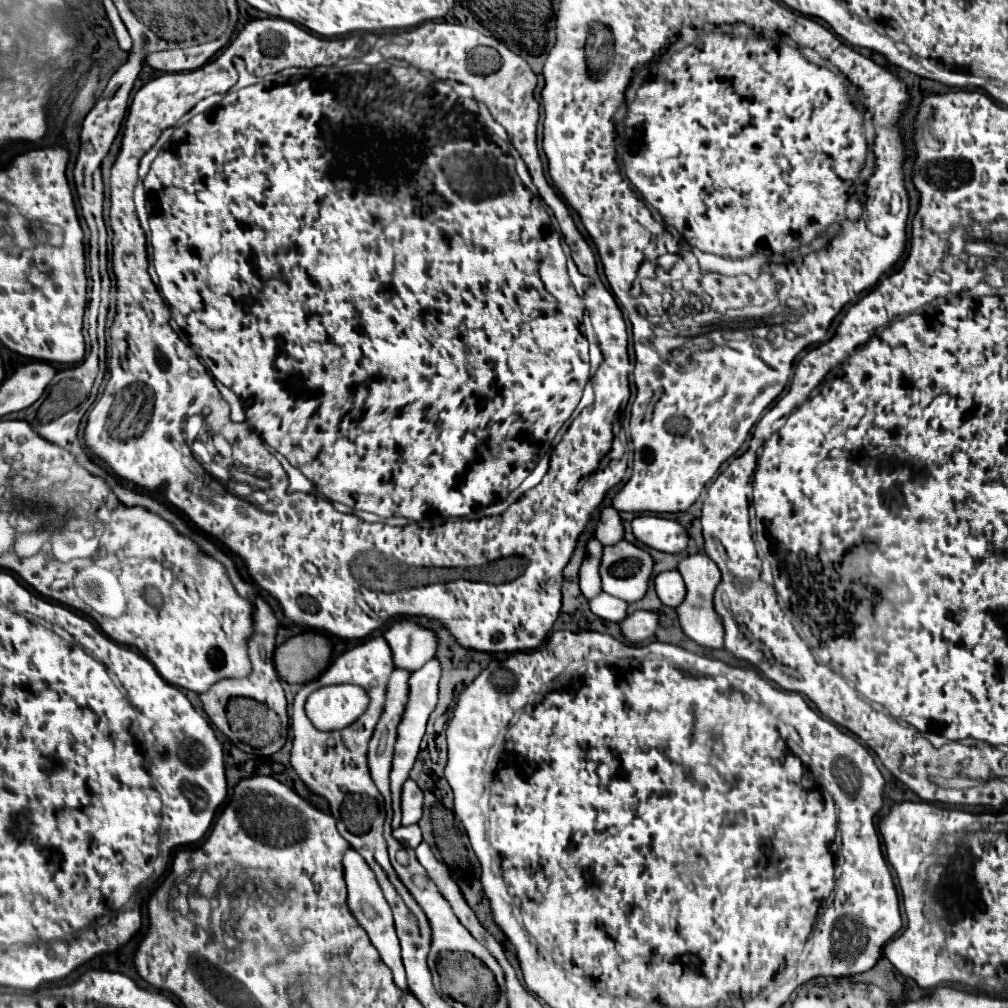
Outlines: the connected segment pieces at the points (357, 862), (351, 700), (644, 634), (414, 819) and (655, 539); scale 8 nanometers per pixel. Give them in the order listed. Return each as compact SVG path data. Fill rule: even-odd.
M349 848L345 854L343 854L343 870L345 870L345 882L347 882L347 902L349 902L349 910L351 914L357 918L359 926L369 934L373 946L377 948L381 960L385 962L385 966L393 972L393 980L395 984L405 990L405 992L411 992L409 990L409 984L407 984L407 978L405 978L405 968L403 968L403 962L401 962L401 948L399 948L399 938L395 934L395 924L393 924L393 914L391 914L391 908L371 872L371 868L367 868L367 862L361 858L361 854L353 848Z
M335 684L315 690L305 704L307 718L317 730L331 732L353 724L367 710L367 694L359 686Z
M637 610L637 612L629 614L625 620L621 620L619 626L621 626L621 634L629 642L631 640L645 642L657 630L657 614L655 612L647 612L647 610Z
M407 780L403 786L403 796L401 796L401 810L403 810L401 826L417 824L421 818L421 808L423 808L423 792L413 780Z
M641 514L633 518L631 526L639 542L661 552L681 552L689 544L687 530L675 520L667 520L655 514Z

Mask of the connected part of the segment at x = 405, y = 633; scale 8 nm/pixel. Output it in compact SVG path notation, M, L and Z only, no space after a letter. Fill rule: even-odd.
M401 620L395 622L383 638L387 640L391 652L393 652L393 664L395 668L415 672L425 662L429 662L437 652L437 638L431 630L421 628L415 622Z

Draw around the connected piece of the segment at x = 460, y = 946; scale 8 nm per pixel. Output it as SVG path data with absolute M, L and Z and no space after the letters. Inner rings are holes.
M409 864L407 870L395 870L399 880L407 886L407 890L411 892L411 896L417 900L417 904L423 908L423 912L429 918L429 926L431 926L431 934L433 934L433 942L431 942L431 958L435 960L435 956L443 954L443 952L471 952L475 958L479 958L481 962L497 962L471 934L469 930L459 922L459 918L451 912L451 906L447 904L447 900L439 894L439 890L431 884L431 880L427 878L427 874L423 872L421 864Z

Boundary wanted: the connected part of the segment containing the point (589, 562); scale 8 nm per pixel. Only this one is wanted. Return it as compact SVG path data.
M595 538L587 540L585 558L583 558L583 564L579 570L579 586L587 600L591 600L591 596L601 592L601 580L599 580L601 550L603 550L603 546L599 544L599 540L595 540Z

